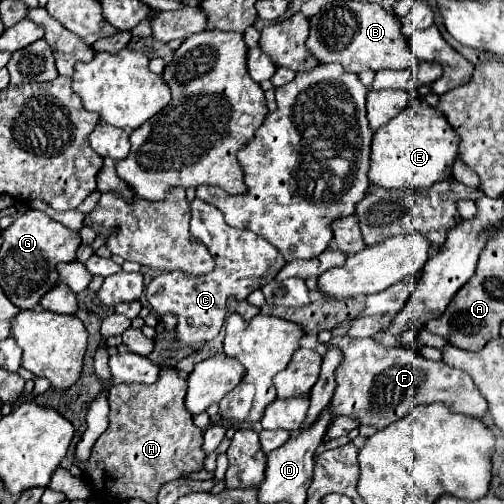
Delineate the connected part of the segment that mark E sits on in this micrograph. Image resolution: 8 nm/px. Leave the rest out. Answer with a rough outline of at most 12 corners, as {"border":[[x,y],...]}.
{"border":[[425,100],[371,142],[377,188],[453,176],[459,136]]}

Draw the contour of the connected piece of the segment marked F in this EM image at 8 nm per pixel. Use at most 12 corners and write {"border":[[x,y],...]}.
{"border":[[337,336],[331,416],[385,426],[419,404],[483,418],[471,378],[411,348]]}

